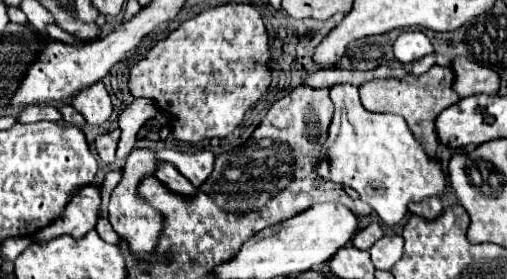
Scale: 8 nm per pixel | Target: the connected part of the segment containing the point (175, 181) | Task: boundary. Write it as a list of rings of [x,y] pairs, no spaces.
[[[157,161],[157,171],[155,177],[161,179],[161,183],[165,183],[171,191],[177,191],[181,195],[191,195],[195,191],[195,187],[189,183],[189,179],[185,179],[177,167],[173,167],[173,163],[167,161]]]

